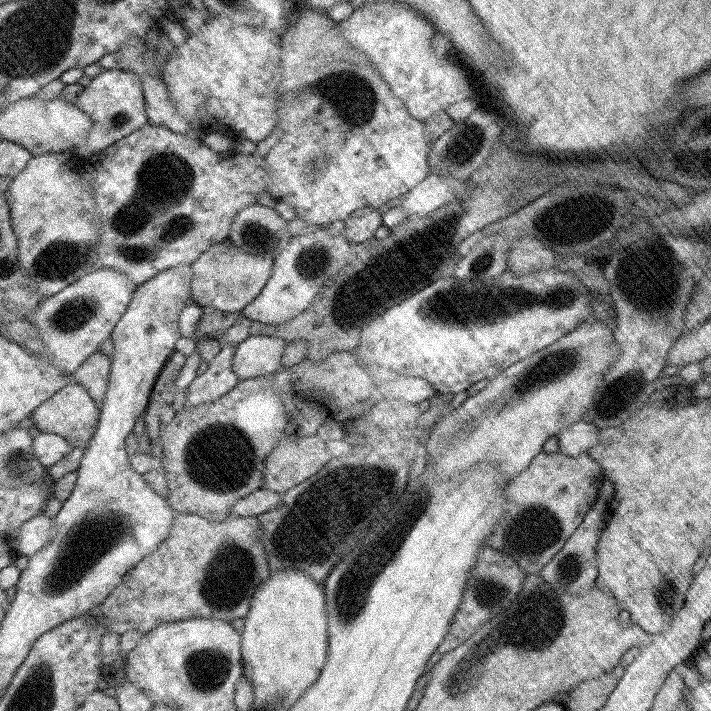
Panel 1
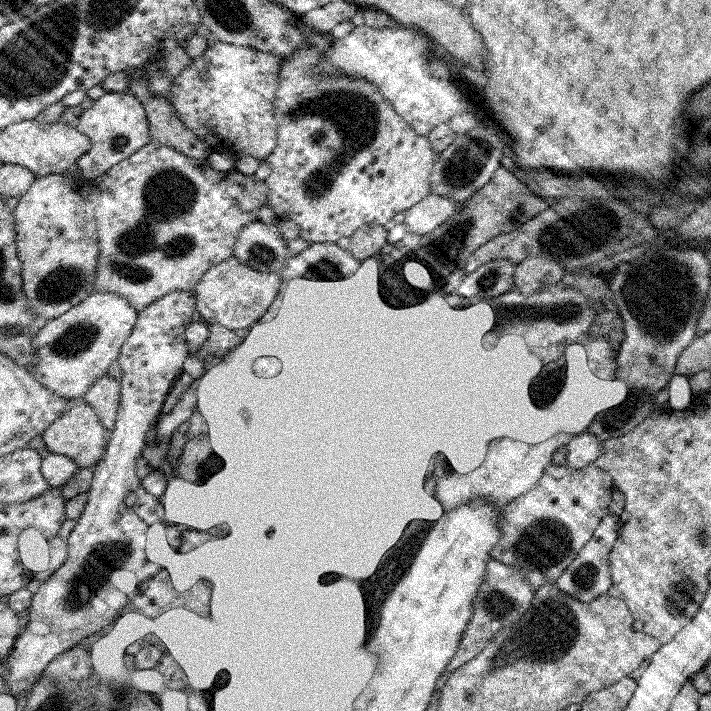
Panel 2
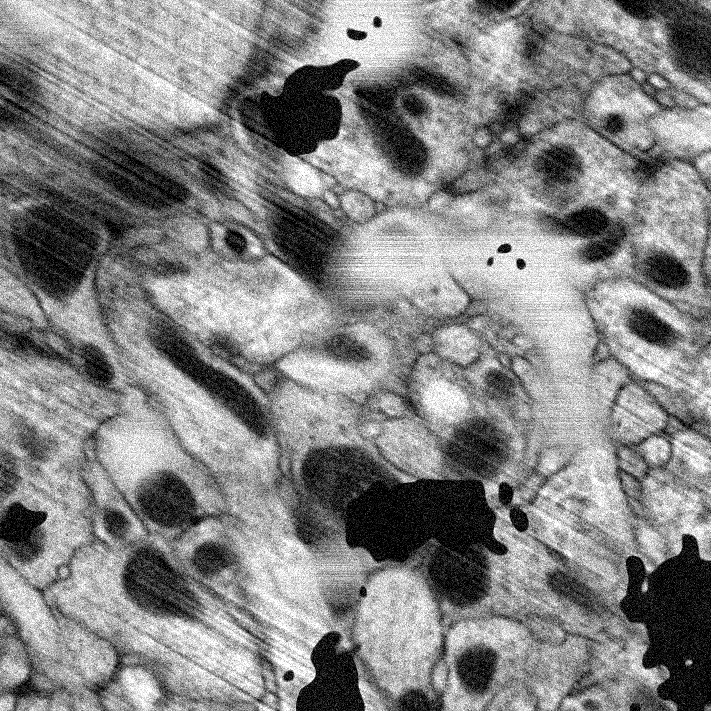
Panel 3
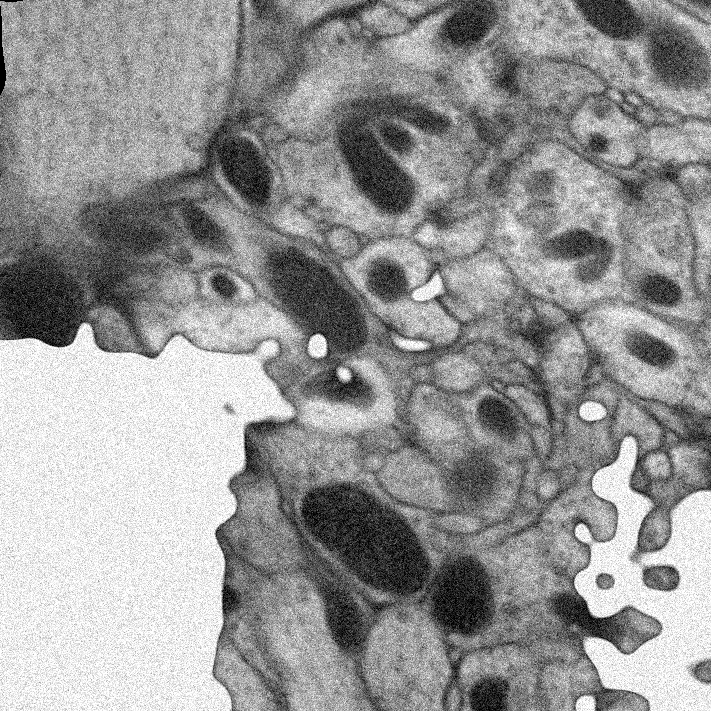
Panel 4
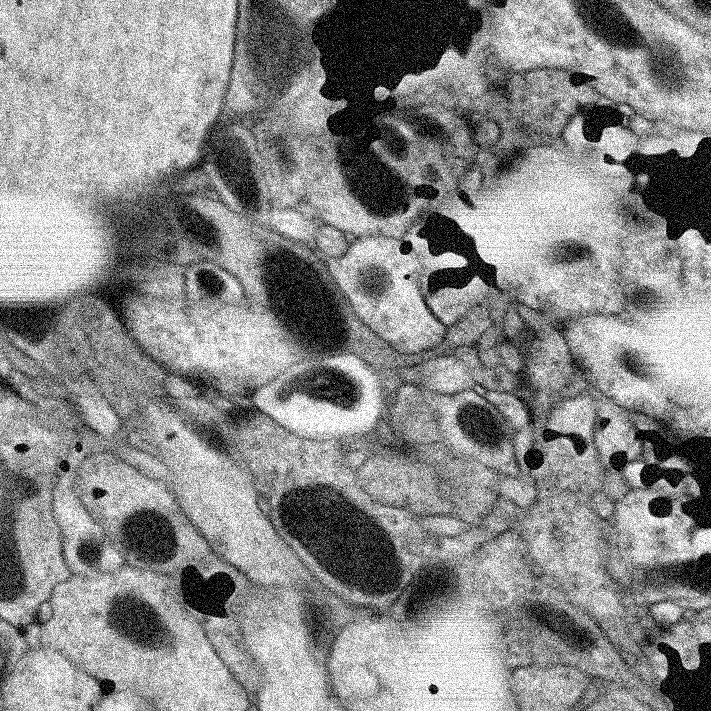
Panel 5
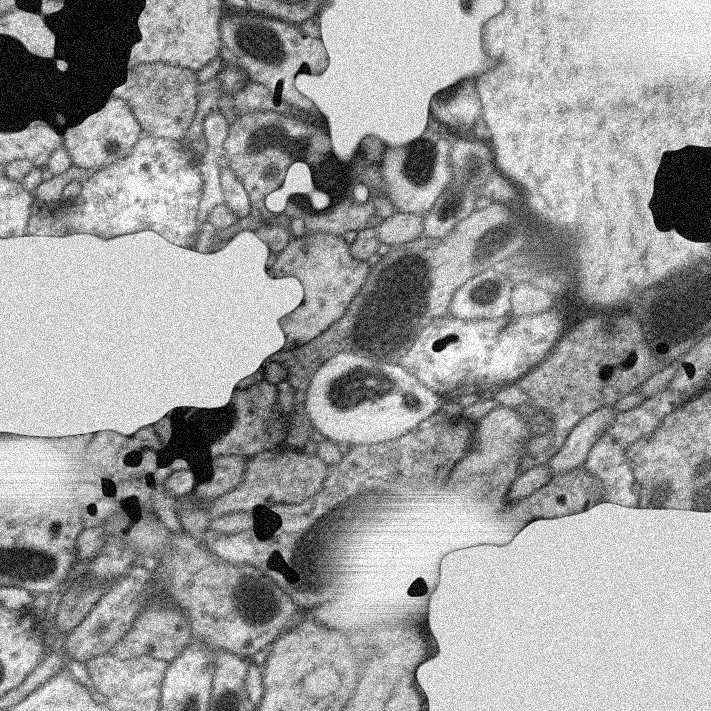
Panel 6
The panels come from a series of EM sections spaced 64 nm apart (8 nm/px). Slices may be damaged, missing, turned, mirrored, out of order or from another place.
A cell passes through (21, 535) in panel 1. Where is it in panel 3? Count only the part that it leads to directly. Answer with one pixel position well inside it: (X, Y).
(648, 539)

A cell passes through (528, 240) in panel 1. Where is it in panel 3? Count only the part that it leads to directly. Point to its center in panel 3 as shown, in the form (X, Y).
(184, 233)

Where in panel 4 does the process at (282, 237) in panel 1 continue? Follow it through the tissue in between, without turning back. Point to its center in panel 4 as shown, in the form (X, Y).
(465, 236)

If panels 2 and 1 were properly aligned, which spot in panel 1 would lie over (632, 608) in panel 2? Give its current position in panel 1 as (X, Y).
(620, 597)

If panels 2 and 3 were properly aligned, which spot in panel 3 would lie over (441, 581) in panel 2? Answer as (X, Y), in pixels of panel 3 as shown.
(263, 541)

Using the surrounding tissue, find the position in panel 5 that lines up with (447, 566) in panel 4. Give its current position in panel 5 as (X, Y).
(422, 568)

